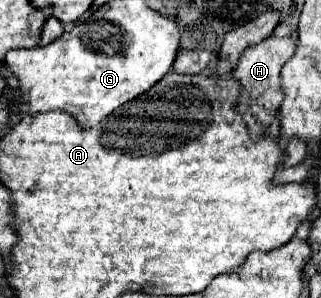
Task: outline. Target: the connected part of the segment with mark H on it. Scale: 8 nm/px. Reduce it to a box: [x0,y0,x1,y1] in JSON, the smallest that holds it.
[234,36,296,138]

